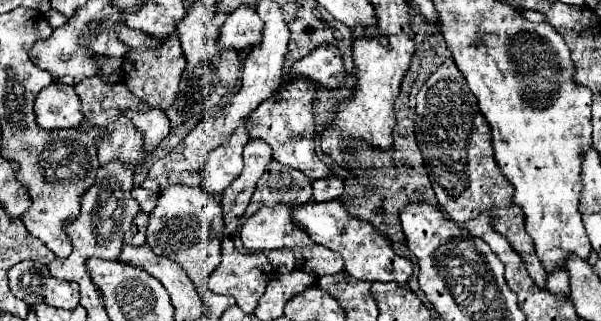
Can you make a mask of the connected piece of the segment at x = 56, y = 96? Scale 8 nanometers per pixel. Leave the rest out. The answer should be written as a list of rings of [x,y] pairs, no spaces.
[[[59,83],[45,87],[35,99],[35,117],[43,129],[77,127],[83,121],[83,113],[75,89]]]

